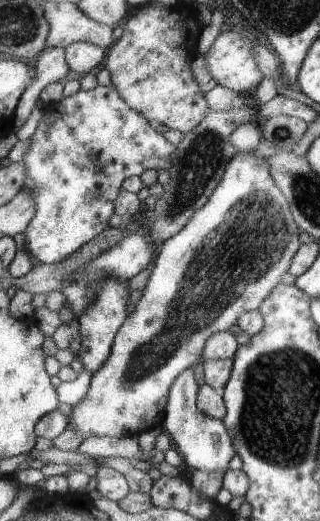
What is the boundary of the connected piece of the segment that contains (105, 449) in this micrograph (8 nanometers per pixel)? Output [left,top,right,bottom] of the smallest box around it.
[76,435,145,461]

